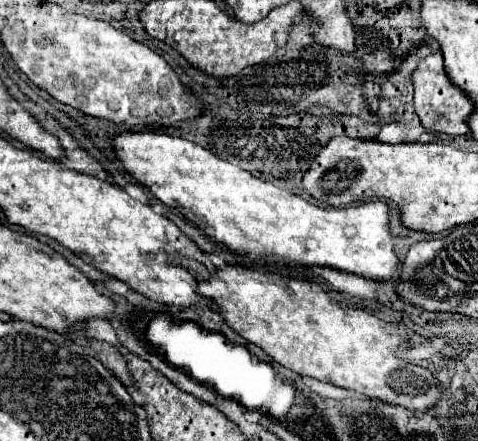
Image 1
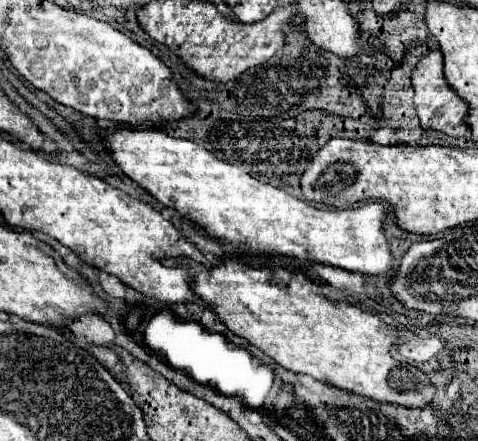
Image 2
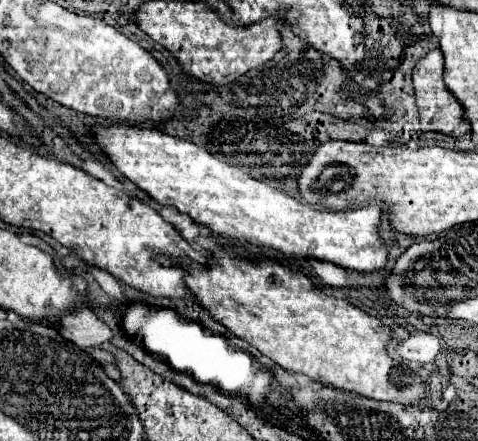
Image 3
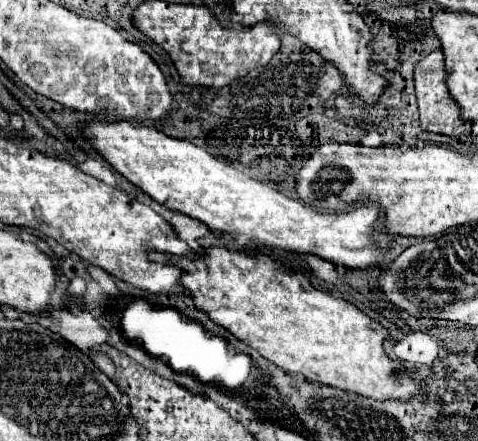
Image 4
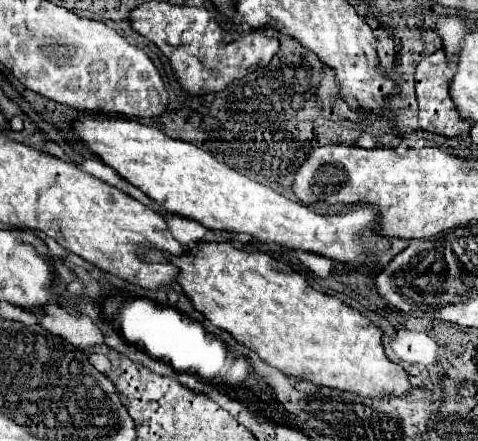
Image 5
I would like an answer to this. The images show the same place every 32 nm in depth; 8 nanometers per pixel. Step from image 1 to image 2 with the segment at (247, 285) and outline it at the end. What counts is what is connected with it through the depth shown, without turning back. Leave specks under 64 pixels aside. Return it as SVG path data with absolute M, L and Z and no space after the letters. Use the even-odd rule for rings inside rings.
M224 260L222 266L214 266L204 276L194 274L192 286L194 292L210 304L212 312L216 312L234 334L246 338L250 344L260 348L266 356L270 356L286 370L292 370L296 374L308 374L336 388L344 388L366 398L390 402L396 406L424 408L434 400L436 388L430 380L430 374L392 358L390 350L400 338L396 328L388 326L378 316L368 314L356 306L348 306L346 302L332 302L322 294L318 284L310 282L302 274L292 274L282 267L262 266L258 269L261 270L254 270L240 262Z

